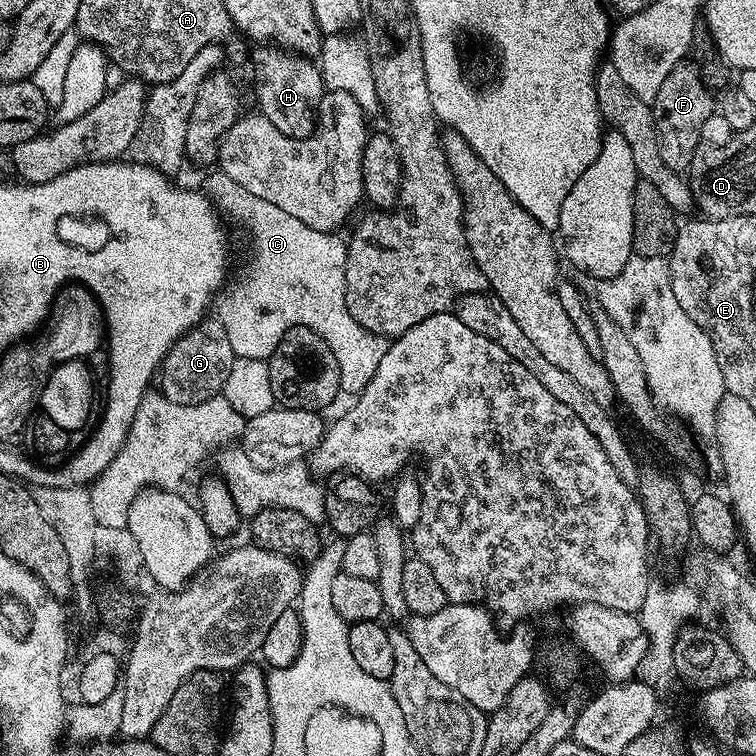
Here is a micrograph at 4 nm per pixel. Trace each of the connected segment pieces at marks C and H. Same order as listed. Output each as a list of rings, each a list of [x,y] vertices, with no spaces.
[[[212,171],[202,185],[204,195],[225,221],[233,220],[248,235],[252,247],[248,265],[236,285],[225,287],[214,300],[215,315],[226,330],[226,338],[230,338],[230,350],[242,360],[267,360],[278,342],[282,342],[286,330],[309,328],[334,350],[340,367],[341,393],[359,394],[374,376],[374,370],[378,370],[386,344],[354,322],[346,310],[347,243],[340,241],[339,235],[298,222],[286,210],[238,186],[225,172]]]
[[[256,46],[252,52],[252,80],[256,83],[259,115],[295,140],[305,140],[316,130],[320,103],[326,91],[320,69],[311,59],[284,51],[279,46]]]

